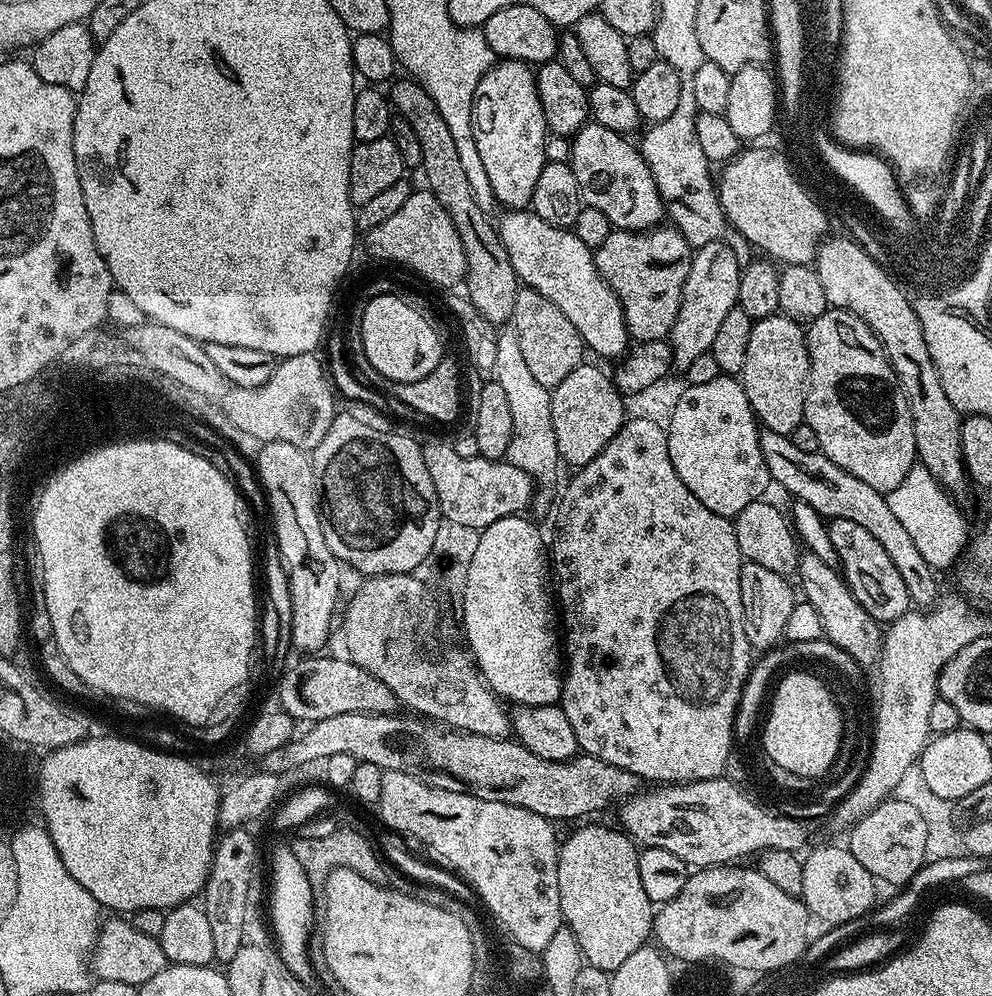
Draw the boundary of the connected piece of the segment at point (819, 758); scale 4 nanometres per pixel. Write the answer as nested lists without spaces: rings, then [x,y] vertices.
[[[803,670],[781,678],[780,692],[772,696],[772,717],[764,724],[762,749],[766,755],[791,774],[821,778],[831,773],[843,735],[841,709],[823,680]]]

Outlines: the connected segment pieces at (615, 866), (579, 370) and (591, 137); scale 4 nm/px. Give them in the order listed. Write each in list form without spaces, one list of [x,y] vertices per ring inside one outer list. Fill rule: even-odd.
[[[596,822],[585,823],[588,824],[585,828],[582,828],[582,826],[577,827],[566,843],[559,845],[558,894],[560,895],[560,909],[564,915],[563,923],[574,934],[574,938],[578,938],[578,946],[585,961],[598,966],[601,970],[610,974],[615,968],[622,966],[622,962],[626,962],[626,958],[630,958],[630,954],[634,954],[634,950],[643,948],[649,943],[650,937],[653,935],[654,906],[650,902],[650,898],[646,898],[646,890],[642,890],[642,878],[638,878],[638,858],[640,857],[640,853],[632,837],[621,831],[619,827],[613,826],[613,828],[607,828],[604,824],[592,823]]]
[[[591,362],[580,364],[562,382],[558,382],[556,388],[551,389],[552,393],[552,417],[554,418],[554,439],[558,441],[558,454],[565,465],[569,464],[572,470],[584,468],[618,434],[618,430],[624,425],[626,419],[625,397],[616,387],[615,379],[604,373],[602,369],[595,368]]]
[[[586,123],[571,137],[570,163],[574,178],[578,178],[580,199],[587,207],[602,210],[613,229],[643,232],[657,227],[665,219],[666,205],[658,194],[650,166],[646,166],[643,151],[628,140],[631,139],[606,126]]]

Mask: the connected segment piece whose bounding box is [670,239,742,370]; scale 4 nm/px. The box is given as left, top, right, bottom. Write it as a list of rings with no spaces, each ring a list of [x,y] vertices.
[[[727,239],[706,242],[706,246],[695,249],[690,262],[690,274],[686,278],[686,286],[682,290],[682,306],[678,310],[678,318],[674,318],[674,326],[670,343],[675,367],[686,370],[698,354],[706,354],[712,350],[714,337],[722,327],[726,314],[737,307],[738,282],[742,271],[742,262],[734,254]]]

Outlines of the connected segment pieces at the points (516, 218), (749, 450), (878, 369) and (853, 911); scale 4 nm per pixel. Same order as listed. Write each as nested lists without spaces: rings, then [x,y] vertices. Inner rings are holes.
[[[508,210],[498,220],[500,241],[506,246],[510,266],[514,266],[516,279],[521,285],[538,290],[542,298],[550,298],[584,339],[585,345],[600,356],[623,357],[630,348],[628,327],[624,321],[624,307],[618,302],[614,290],[606,286],[598,274],[592,257],[593,249],[578,238],[575,231],[550,226],[531,210]]]
[[[721,374],[714,378],[714,382],[705,382],[703,386],[688,384],[674,408],[666,431],[670,462],[674,462],[678,478],[682,478],[686,488],[714,514],[736,517],[742,510],[746,510],[746,506],[750,506],[750,502],[761,499],[767,493],[764,491],[768,484],[773,483],[760,445],[761,425],[750,406],[750,398],[746,398],[743,383],[735,375]]]
[[[829,307],[828,311],[823,312],[817,320],[807,325],[806,339],[808,342],[808,391],[804,394],[804,423],[813,428],[814,434],[818,434],[820,451],[826,458],[830,458],[830,462],[834,462],[838,466],[842,466],[842,470],[854,474],[854,478],[862,478],[862,482],[866,482],[866,486],[874,486],[874,490],[885,494],[894,490],[902,482],[902,478],[906,478],[913,471],[912,463],[915,465],[918,457],[914,442],[914,426],[910,418],[910,406],[906,406],[906,398],[902,394],[898,378],[886,358],[879,338],[872,333],[866,322],[862,322],[862,318],[844,312],[841,308]]]
[[[828,844],[825,848],[816,848],[802,863],[802,890],[799,897],[813,917],[825,920],[825,925],[831,926],[850,922],[859,916],[867,917],[872,911],[876,900],[877,881],[854,858],[854,854],[847,847]]]

